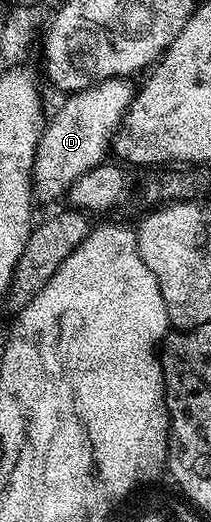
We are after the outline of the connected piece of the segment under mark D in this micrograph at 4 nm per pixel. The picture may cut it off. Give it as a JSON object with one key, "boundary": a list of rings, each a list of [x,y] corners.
{"boundary":[[[125,77],[111,78],[94,83],[84,91],[68,94],[64,98],[67,100],[56,109],[55,116],[46,120],[31,174],[33,195],[38,202],[39,199],[43,203],[62,200],[75,181],[108,158],[115,135],[136,92],[130,83]]]}

